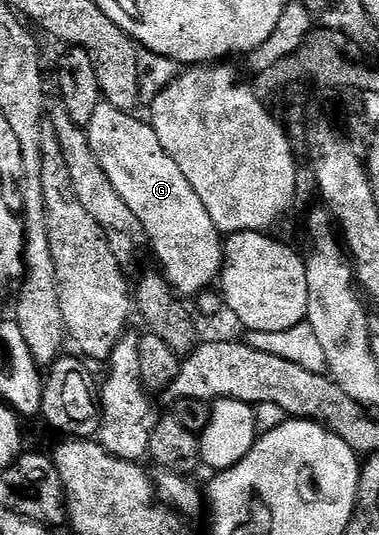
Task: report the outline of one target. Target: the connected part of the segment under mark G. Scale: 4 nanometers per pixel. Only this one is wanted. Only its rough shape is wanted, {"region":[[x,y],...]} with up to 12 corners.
{"region":[[134,113],[86,132],[172,291],[220,277],[224,239]]}

